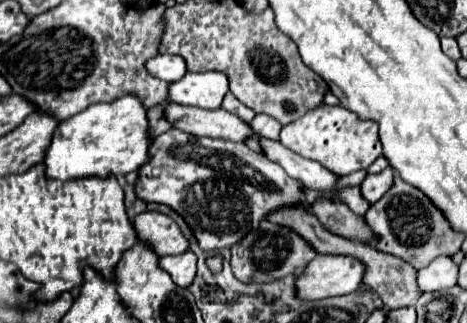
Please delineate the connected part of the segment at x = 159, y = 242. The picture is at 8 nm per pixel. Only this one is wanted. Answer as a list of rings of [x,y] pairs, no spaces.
[[[143,212],[135,216],[133,228],[137,238],[147,244],[157,256],[183,254],[189,248],[189,242],[183,238],[177,224],[159,212]]]

